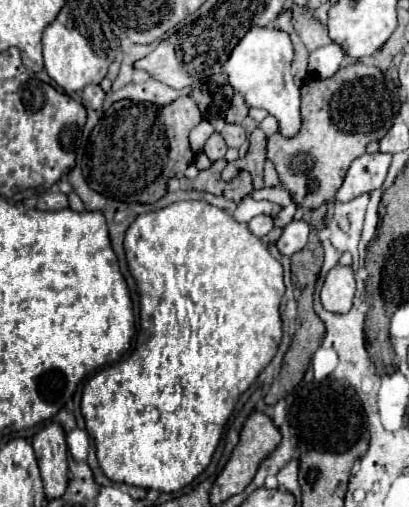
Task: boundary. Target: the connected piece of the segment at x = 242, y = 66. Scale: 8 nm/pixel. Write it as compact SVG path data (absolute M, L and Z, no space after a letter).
M271 25L265 27L251 27L247 35L237 43L237 47L231 51L227 63L223 65L223 71L229 77L229 85L241 93L249 107L261 107L267 109L271 115L279 119L279 133L285 137L291 137L301 127L299 117L299 87L293 81L293 75L289 73L293 61L293 43L289 33L275 29Z

